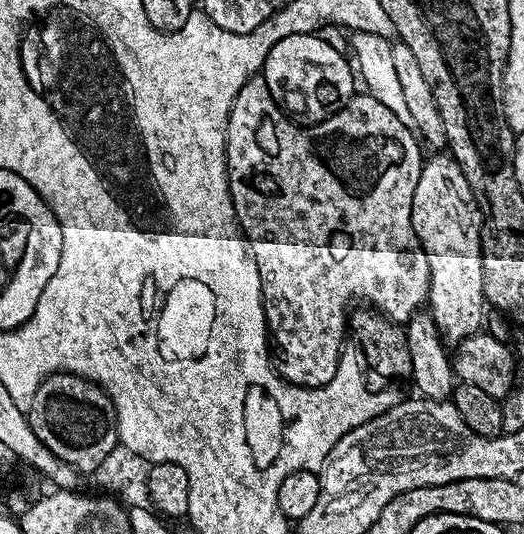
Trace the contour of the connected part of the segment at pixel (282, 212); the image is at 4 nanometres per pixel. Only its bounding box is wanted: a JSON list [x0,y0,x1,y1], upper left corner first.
[226,75,430,389]

